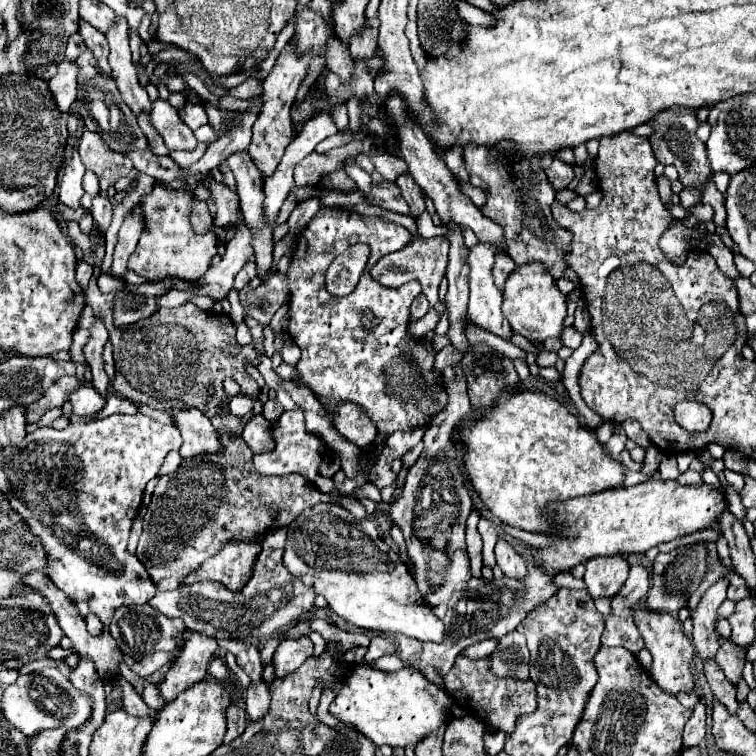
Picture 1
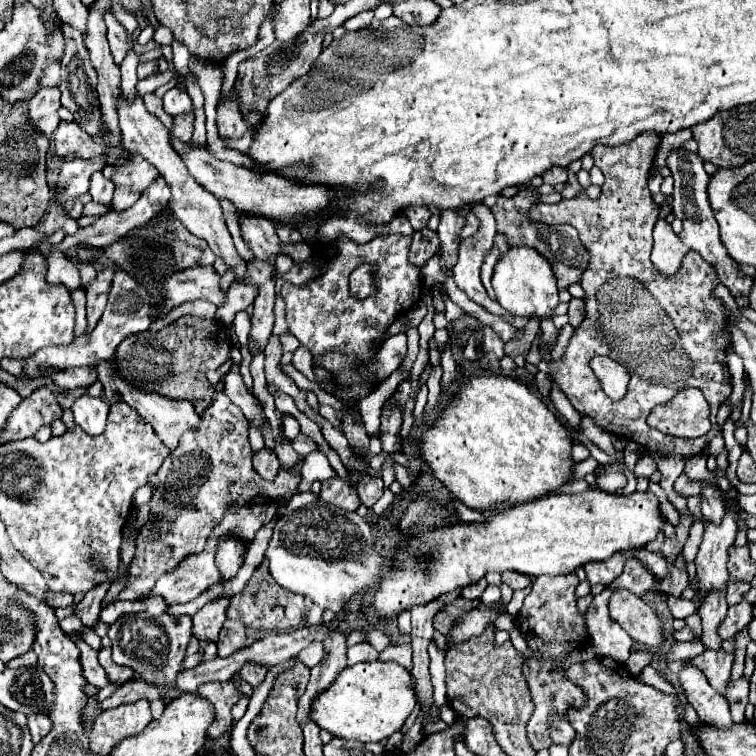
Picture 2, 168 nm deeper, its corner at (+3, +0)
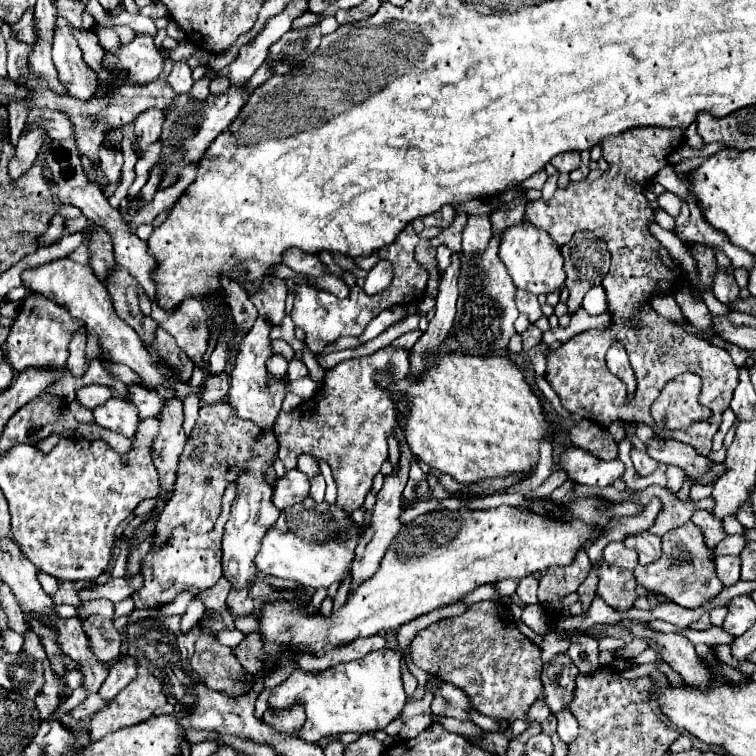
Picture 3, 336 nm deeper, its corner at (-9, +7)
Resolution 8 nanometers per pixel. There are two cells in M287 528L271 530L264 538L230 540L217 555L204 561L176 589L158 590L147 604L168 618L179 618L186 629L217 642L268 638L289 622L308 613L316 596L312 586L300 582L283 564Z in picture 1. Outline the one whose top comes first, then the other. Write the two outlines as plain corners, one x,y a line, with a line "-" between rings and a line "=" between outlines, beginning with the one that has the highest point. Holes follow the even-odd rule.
278,527
264,535
262,550
254,564
254,575
240,591
230,591
220,582
195,582
172,590
158,590
147,604
168,618
181,619
191,632
206,635
217,642
225,639
249,641
251,637
264,640
314,606
316,593
312,586
300,582
284,567
286,537
285,527
=
264,538
254,540
230,540
217,555
204,561
186,577
182,586
191,583
214,581
223,583
230,591
240,591
254,575
254,564
262,550

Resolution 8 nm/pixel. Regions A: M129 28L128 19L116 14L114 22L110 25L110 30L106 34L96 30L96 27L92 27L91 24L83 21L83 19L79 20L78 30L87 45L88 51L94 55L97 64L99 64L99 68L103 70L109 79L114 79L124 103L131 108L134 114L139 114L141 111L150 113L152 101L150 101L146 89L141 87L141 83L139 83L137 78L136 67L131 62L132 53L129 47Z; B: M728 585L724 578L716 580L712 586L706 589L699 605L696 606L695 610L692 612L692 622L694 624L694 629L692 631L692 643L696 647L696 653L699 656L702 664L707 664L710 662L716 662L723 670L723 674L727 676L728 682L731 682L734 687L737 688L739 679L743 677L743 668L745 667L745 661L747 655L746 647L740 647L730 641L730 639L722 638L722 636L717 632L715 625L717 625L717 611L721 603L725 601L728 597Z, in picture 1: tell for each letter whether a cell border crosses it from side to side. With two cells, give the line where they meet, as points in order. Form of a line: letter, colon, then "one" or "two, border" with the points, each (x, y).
A: two, border (106, 34), (109, 47), (107, 58), (112, 77)
B: two, border (721, 637), (719, 648), (715, 653), (716, 661)

